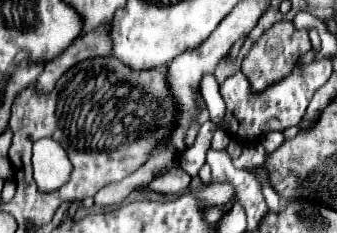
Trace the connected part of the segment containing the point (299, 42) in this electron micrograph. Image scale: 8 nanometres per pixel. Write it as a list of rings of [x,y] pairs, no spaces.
[[[281,20],[273,24],[269,30],[265,30],[263,36],[251,46],[249,54],[243,58],[241,72],[249,78],[251,84],[269,84],[271,86],[273,82],[279,82],[283,76],[287,76],[293,64],[297,62],[297,58],[309,50],[311,50],[311,40],[309,40],[307,30],[297,30],[291,22]]]

